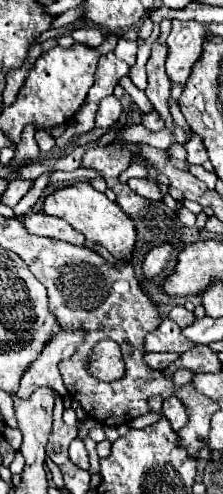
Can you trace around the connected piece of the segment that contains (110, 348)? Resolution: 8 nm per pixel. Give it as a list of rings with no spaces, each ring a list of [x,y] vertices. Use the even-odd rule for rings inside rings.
[[[110,339],[100,341],[100,343],[92,349],[88,371],[90,371],[94,377],[102,379],[102,381],[120,379],[120,377],[124,375],[124,363],[122,363],[120,347],[118,347],[114,341],[110,341]]]

